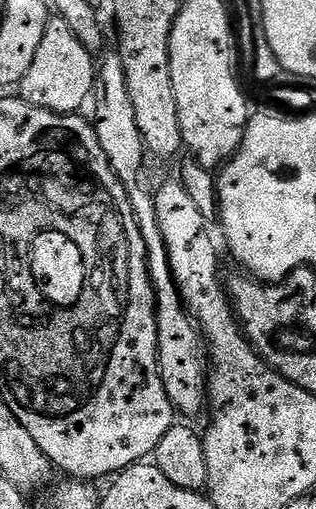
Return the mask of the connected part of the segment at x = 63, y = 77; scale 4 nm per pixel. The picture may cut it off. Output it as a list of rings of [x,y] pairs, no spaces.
[[[54,17],[44,29],[44,41],[40,41],[40,49],[36,49],[36,57],[32,57],[32,65],[28,65],[28,73],[21,81],[20,95],[40,109],[73,115],[81,112],[93,96],[95,78],[95,56],[80,45],[80,37],[68,29],[68,21]]]

